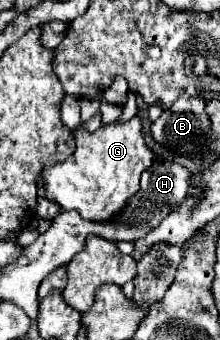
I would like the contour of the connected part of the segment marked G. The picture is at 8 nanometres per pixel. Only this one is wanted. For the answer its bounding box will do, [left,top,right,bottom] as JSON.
[42,115,154,221]

